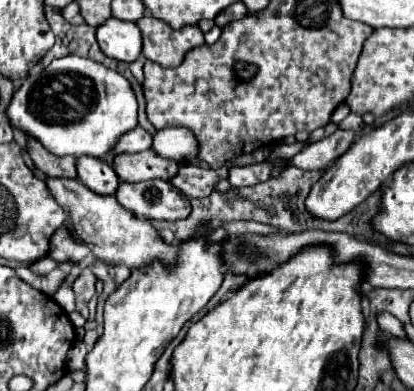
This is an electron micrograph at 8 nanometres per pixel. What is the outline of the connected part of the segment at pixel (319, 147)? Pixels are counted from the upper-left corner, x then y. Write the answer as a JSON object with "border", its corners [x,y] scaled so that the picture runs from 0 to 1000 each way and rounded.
{"border":[[[809,332],[800,348],[746,368],[732,379],[703,419],[732,435],[785,435],[809,404],[819,404],[848,368],[857,363],[857,338],[833,338],[833,332]]]}

